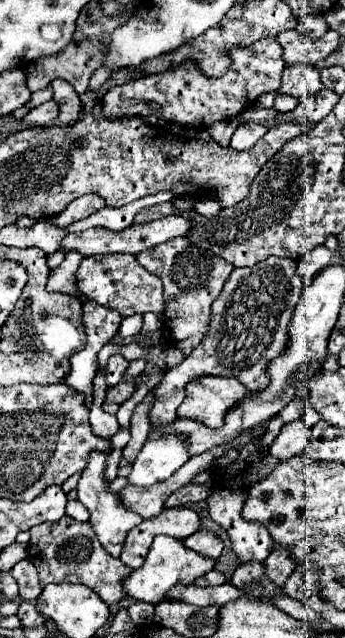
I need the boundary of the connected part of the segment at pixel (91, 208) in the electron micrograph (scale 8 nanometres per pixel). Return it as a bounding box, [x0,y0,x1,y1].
[51,194,105,228]

